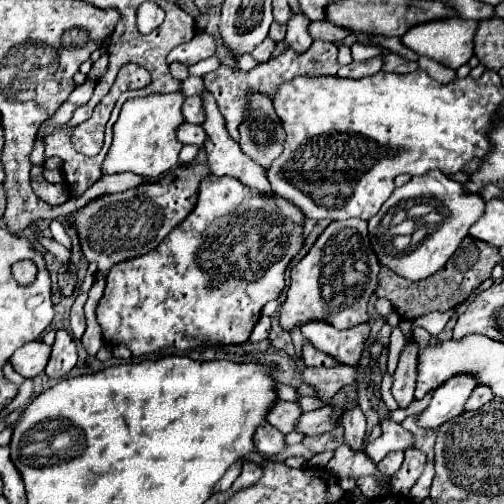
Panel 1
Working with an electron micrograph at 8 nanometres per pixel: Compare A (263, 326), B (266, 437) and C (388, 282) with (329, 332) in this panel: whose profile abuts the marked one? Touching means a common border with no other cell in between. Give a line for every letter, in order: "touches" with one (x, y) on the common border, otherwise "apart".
A: apart
B: apart
C: apart

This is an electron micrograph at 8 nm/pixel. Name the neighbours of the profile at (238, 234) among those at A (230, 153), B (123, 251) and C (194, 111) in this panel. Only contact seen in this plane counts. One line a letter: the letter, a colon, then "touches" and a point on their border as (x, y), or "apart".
A: touches (242, 183)
B: touches (167, 235)
C: apart

